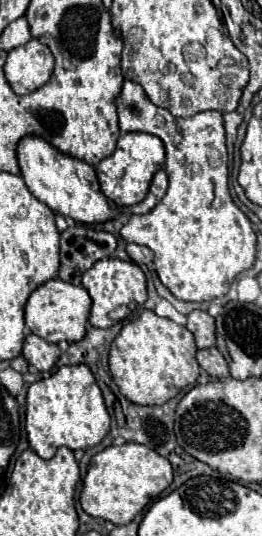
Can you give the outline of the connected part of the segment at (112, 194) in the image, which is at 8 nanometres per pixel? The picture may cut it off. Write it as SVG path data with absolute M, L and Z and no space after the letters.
M125 133L117 143L115 153L103 159L95 171L103 195L117 207L131 207L145 199L149 183L155 171L163 167L163 163L165 163L165 147L159 137L149 133Z

